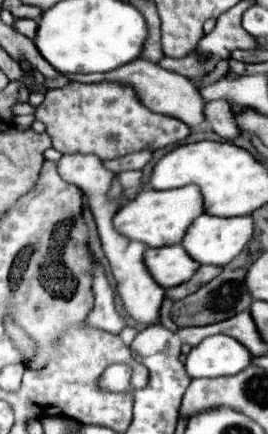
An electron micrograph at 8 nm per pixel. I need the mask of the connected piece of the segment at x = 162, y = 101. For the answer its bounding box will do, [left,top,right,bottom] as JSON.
[69,60,207,128]

